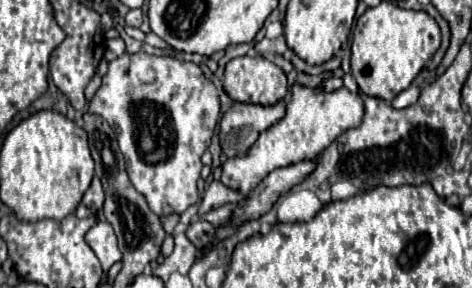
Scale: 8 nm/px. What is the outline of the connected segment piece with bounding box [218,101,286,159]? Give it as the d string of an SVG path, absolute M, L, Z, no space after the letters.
M234 103L220 119L220 147L228 159L246 155L258 141L260 133L284 119L284 103L276 105L252 105Z

